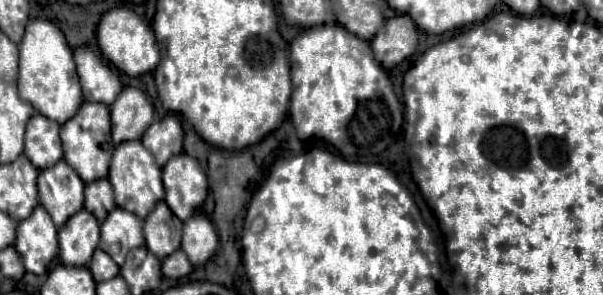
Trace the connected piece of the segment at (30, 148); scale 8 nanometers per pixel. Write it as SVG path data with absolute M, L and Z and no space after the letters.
M34 115L28 125L26 125L26 141L24 141L24 155L34 163L36 169L46 169L54 167L62 159L62 141L60 141L60 125L54 123L52 119L46 119L44 115Z

